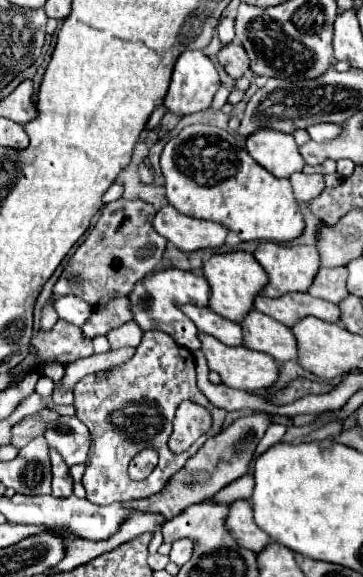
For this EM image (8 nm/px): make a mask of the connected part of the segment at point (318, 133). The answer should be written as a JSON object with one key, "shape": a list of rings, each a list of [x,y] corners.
{"shape":[[[321,123],[321,125],[309,127],[307,133],[313,141],[327,141],[327,139],[335,139],[341,133],[341,127],[333,123]]]}

